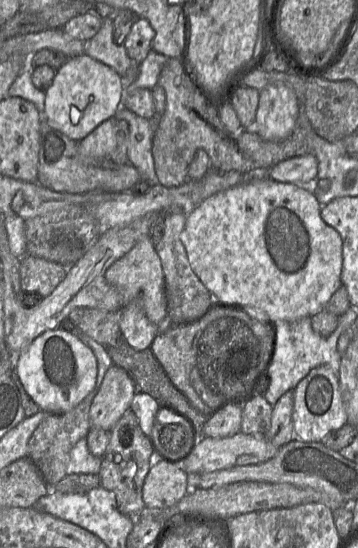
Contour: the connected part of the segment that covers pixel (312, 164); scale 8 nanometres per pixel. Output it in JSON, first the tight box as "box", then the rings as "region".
{"box":[267,154,317,185],"region":[[[308,154],[277,163],[267,170],[267,175],[275,181],[305,185],[317,178],[317,171],[317,158]]]}

